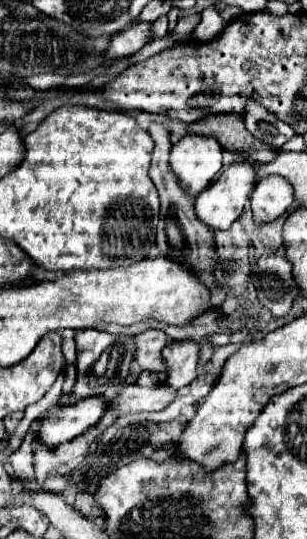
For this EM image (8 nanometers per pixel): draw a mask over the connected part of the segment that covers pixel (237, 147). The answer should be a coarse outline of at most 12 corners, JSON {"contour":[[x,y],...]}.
{"contour":[[216,114],[194,122],[192,134],[216,138],[224,150],[250,164],[274,160],[240,116]]}

